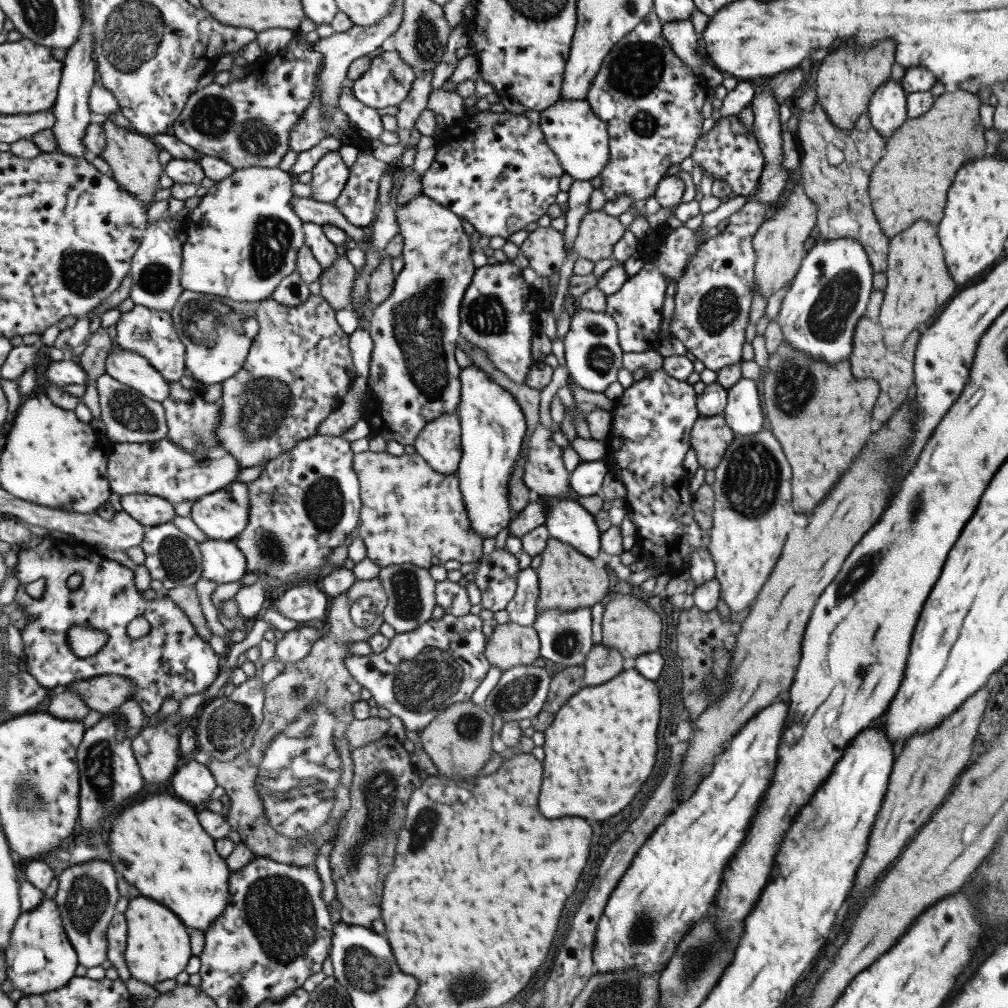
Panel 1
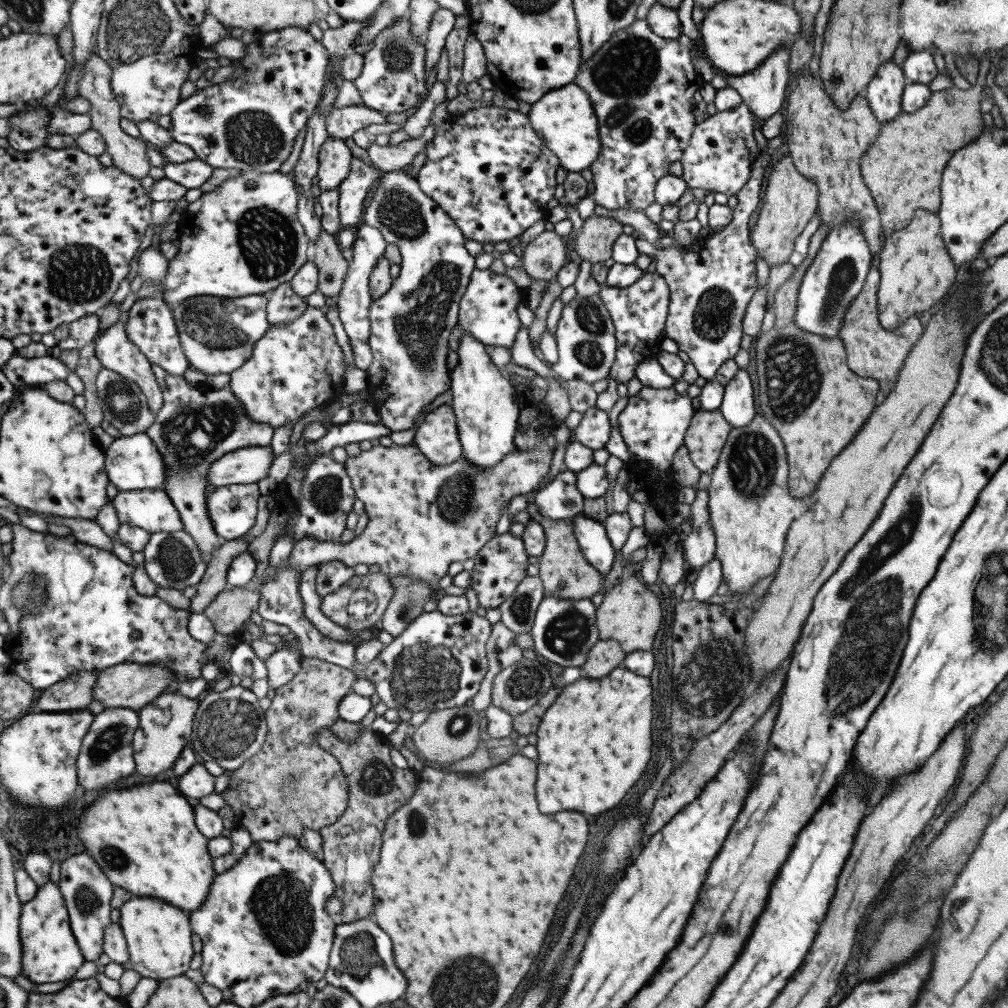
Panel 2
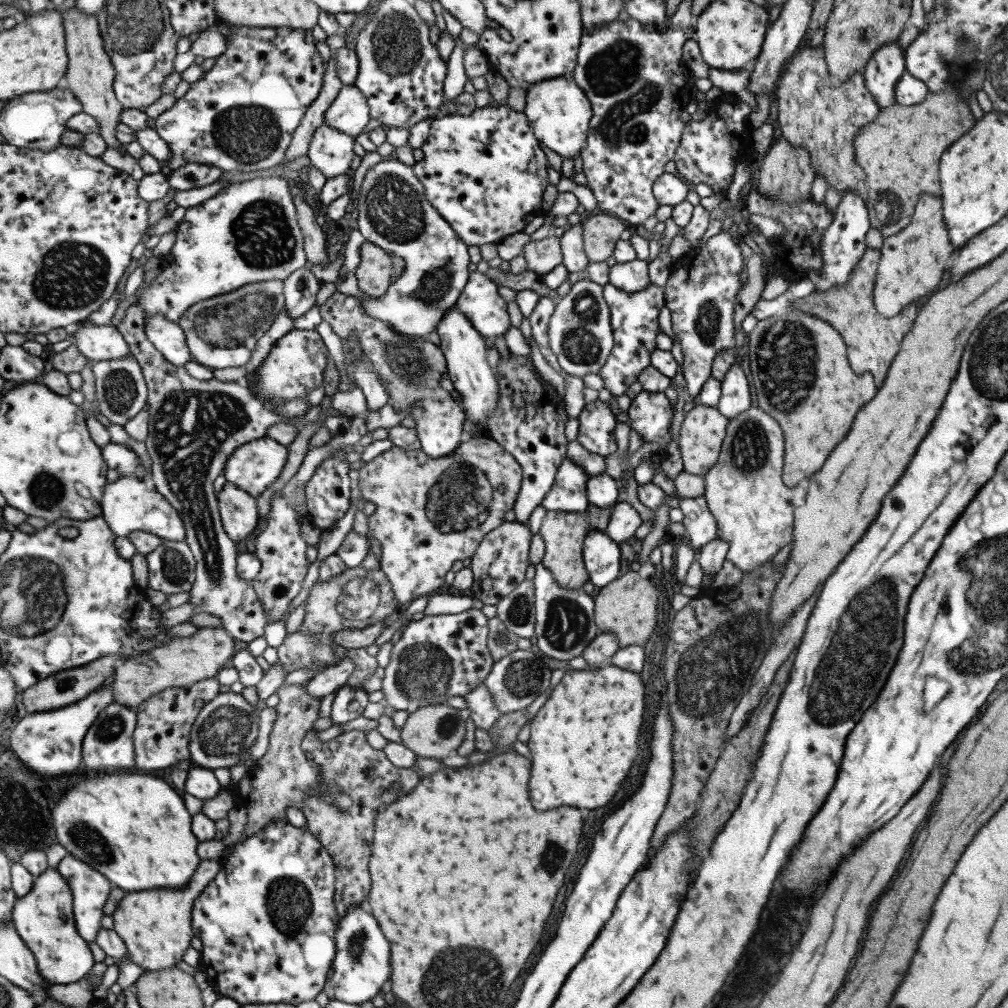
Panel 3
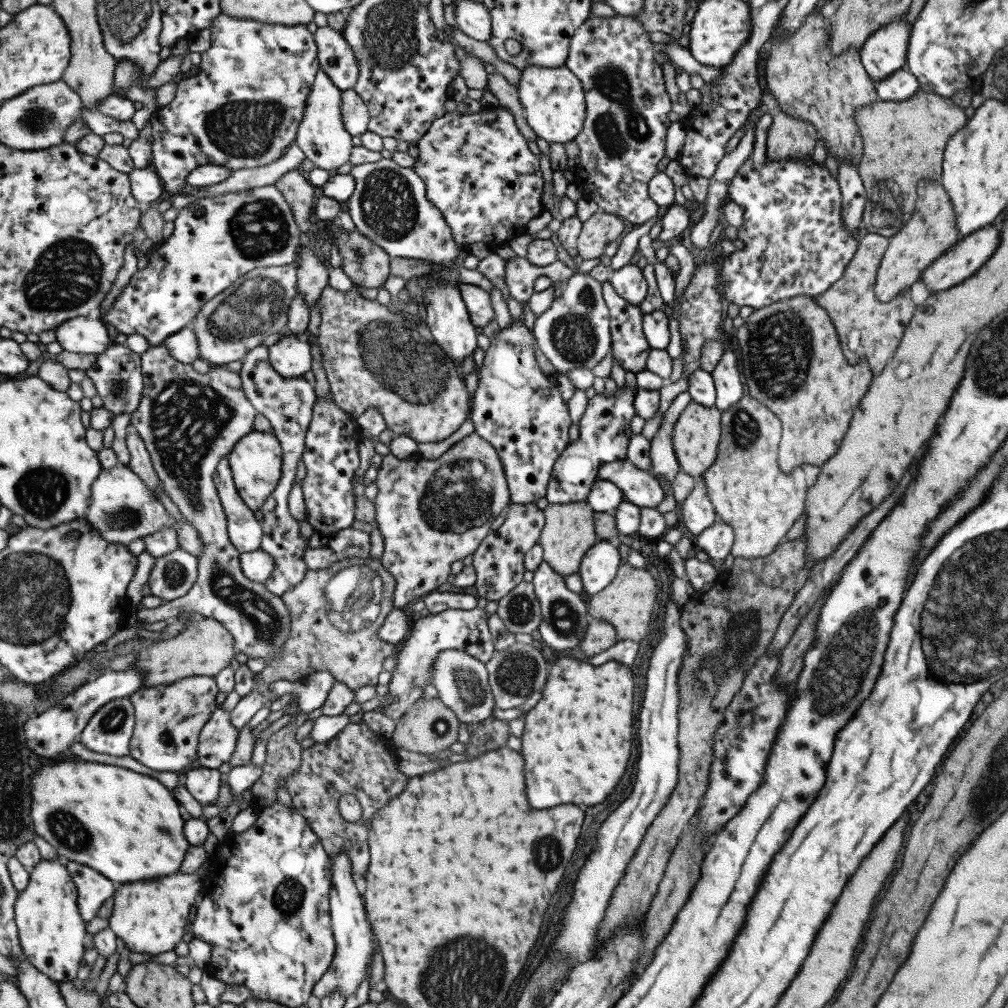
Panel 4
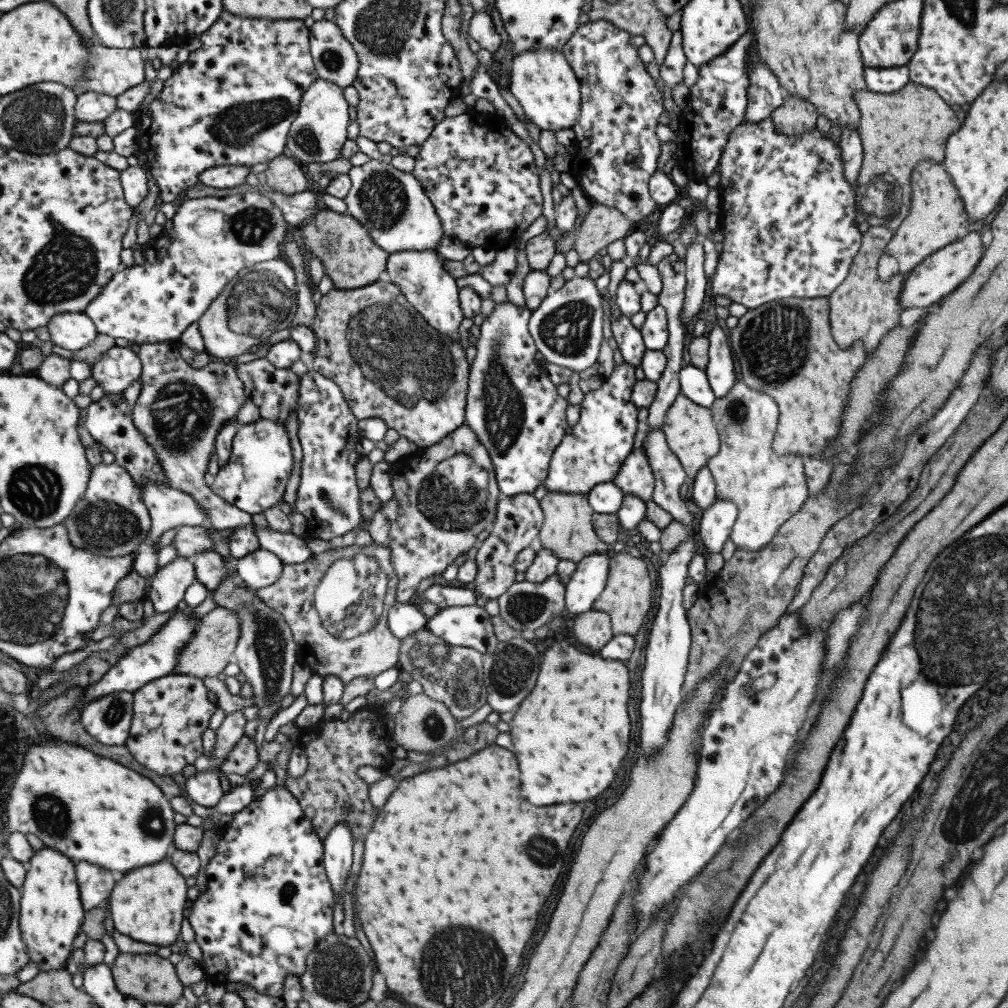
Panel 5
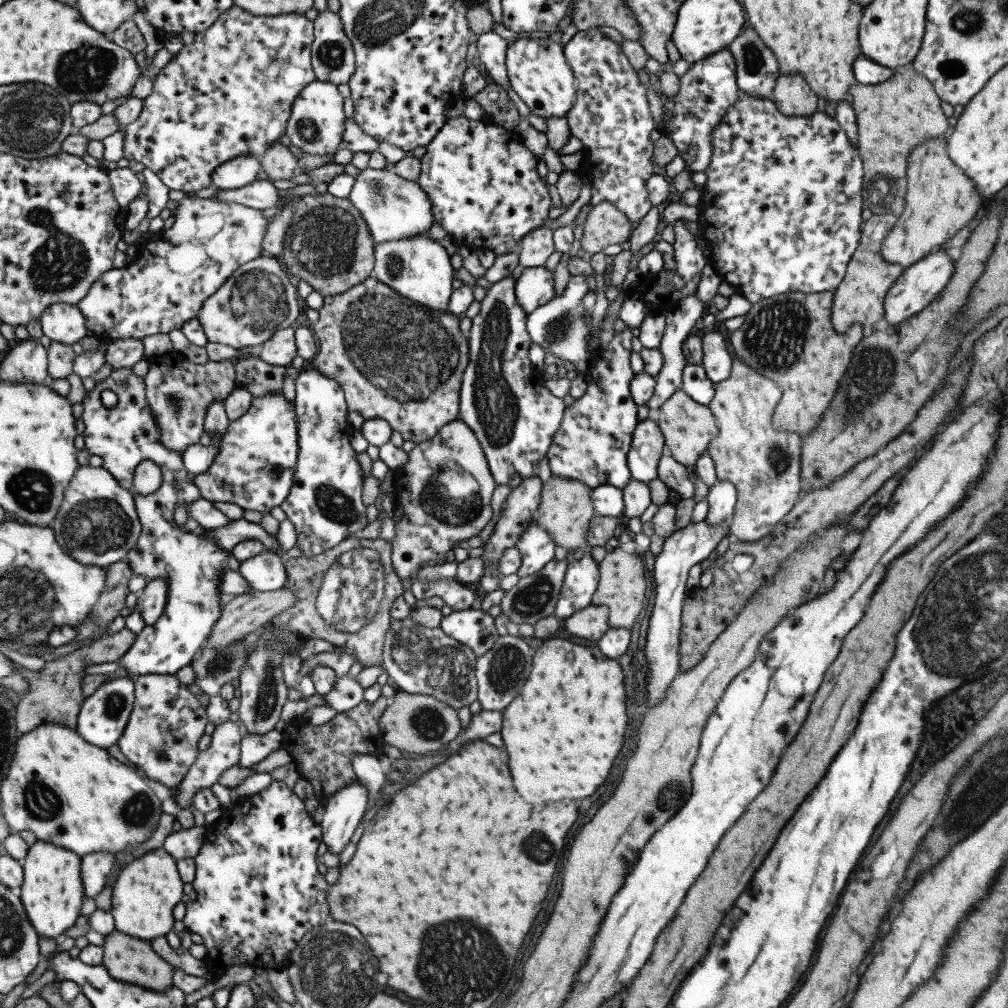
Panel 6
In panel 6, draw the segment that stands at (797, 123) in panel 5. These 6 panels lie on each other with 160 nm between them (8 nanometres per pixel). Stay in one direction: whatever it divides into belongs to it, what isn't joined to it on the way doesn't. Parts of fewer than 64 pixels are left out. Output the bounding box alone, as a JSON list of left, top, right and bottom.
[771,73,818,115]

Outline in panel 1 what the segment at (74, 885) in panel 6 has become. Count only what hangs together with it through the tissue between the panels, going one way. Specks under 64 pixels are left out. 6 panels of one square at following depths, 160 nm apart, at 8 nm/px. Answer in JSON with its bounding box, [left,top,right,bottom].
[6,898,80,995]

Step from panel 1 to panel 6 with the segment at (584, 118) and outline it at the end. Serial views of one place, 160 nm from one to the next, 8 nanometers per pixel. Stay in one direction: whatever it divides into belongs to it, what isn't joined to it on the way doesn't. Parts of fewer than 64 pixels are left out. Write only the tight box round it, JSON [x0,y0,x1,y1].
[504,39,576,118]

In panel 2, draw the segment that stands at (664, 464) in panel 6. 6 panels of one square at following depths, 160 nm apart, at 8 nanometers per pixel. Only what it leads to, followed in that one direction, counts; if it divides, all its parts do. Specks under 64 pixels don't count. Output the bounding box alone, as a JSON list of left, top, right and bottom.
[633,154,771,382]

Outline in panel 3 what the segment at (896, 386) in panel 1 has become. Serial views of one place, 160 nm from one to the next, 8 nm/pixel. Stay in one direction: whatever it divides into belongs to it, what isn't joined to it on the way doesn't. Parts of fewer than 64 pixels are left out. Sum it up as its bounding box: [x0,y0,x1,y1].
[787,248,917,388]

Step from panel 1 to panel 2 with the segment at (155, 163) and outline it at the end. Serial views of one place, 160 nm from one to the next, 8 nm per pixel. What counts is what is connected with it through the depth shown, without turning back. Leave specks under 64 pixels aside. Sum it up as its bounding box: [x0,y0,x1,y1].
[80,55,151,179]

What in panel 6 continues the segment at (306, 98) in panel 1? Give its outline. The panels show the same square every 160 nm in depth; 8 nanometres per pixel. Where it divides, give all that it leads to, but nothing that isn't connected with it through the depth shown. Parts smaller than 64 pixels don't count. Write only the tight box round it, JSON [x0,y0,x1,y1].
[124,5,318,193]

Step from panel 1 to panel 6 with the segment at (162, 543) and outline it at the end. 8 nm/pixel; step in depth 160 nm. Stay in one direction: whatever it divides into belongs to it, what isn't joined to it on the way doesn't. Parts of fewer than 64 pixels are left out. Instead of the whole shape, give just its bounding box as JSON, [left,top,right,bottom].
[135,578,169,627]

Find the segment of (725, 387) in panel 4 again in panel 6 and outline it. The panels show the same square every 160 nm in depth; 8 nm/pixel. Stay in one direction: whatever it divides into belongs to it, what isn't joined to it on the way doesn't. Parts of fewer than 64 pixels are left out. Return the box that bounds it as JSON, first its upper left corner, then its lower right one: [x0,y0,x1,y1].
[700,331,732,385]

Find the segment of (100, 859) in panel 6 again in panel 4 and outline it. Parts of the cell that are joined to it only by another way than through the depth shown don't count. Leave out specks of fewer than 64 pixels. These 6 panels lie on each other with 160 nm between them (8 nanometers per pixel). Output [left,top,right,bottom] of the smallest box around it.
[65,861,118,922]

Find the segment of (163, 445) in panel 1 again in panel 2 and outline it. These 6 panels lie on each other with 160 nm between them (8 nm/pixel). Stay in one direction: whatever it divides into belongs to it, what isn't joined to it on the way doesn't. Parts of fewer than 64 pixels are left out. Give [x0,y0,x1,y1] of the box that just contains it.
[105,433,275,490]

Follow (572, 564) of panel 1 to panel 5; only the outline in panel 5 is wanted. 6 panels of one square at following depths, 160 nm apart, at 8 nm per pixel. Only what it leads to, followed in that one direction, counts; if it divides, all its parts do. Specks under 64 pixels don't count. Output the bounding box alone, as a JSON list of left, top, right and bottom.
[538,491,609,563]

